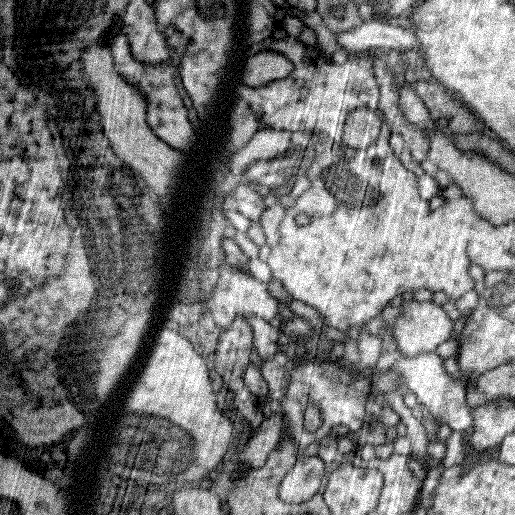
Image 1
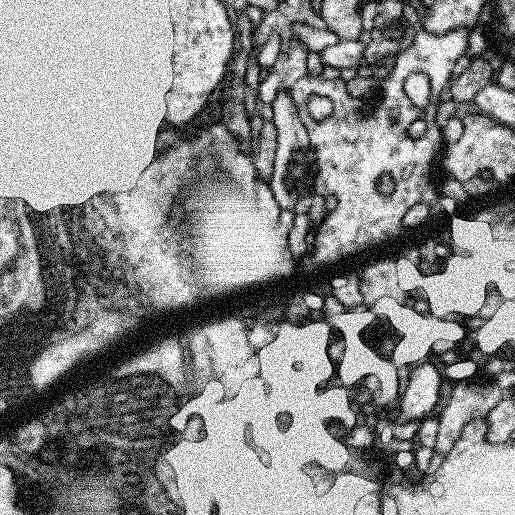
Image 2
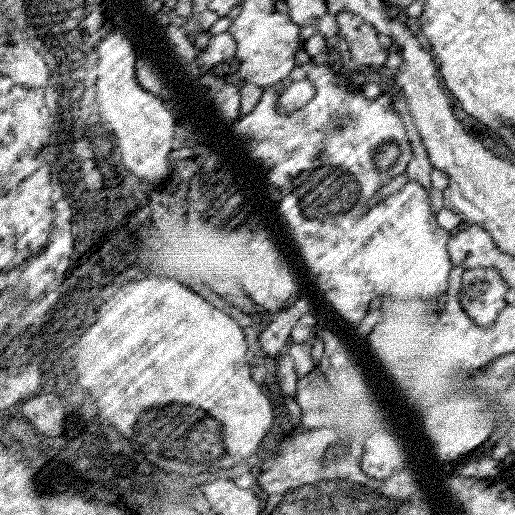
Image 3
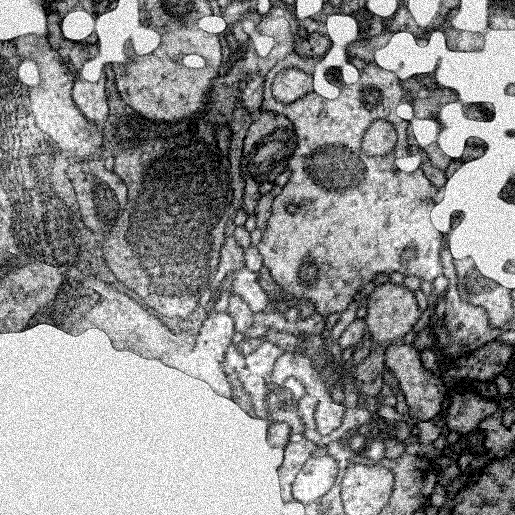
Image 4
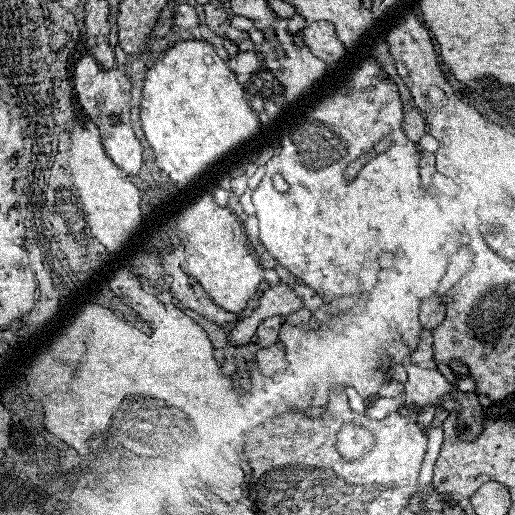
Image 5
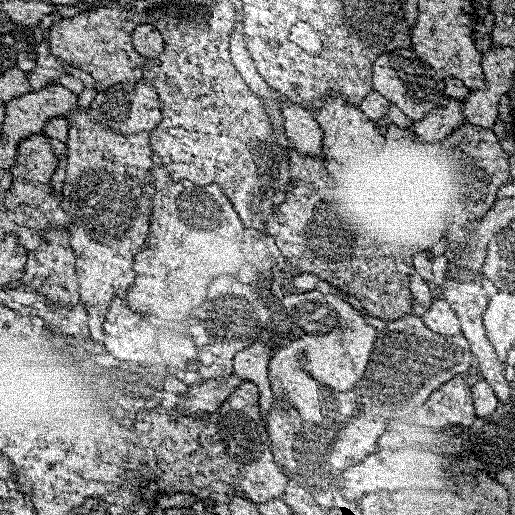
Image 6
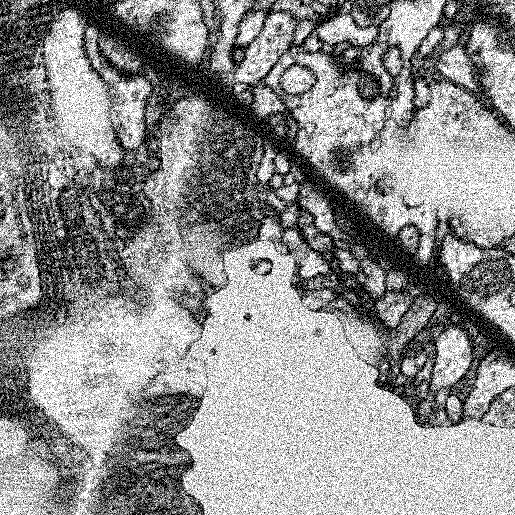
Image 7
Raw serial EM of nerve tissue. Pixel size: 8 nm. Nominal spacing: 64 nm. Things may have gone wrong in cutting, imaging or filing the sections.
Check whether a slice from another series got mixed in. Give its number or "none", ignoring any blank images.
6

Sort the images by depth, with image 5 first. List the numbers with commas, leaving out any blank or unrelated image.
5, 3, 1, 4, 7, 2

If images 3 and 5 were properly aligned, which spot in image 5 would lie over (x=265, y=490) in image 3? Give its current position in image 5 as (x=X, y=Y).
(x=245, y=463)

